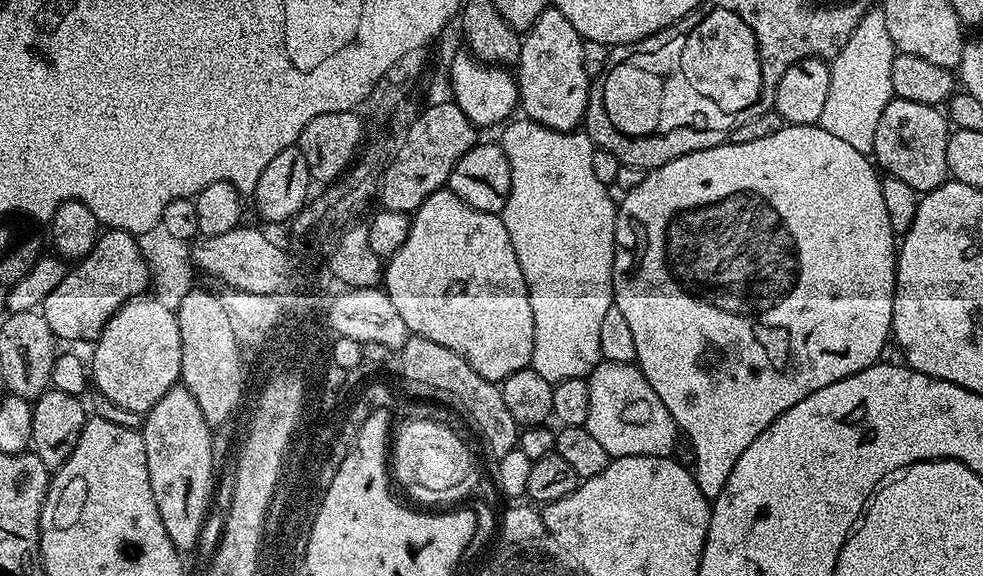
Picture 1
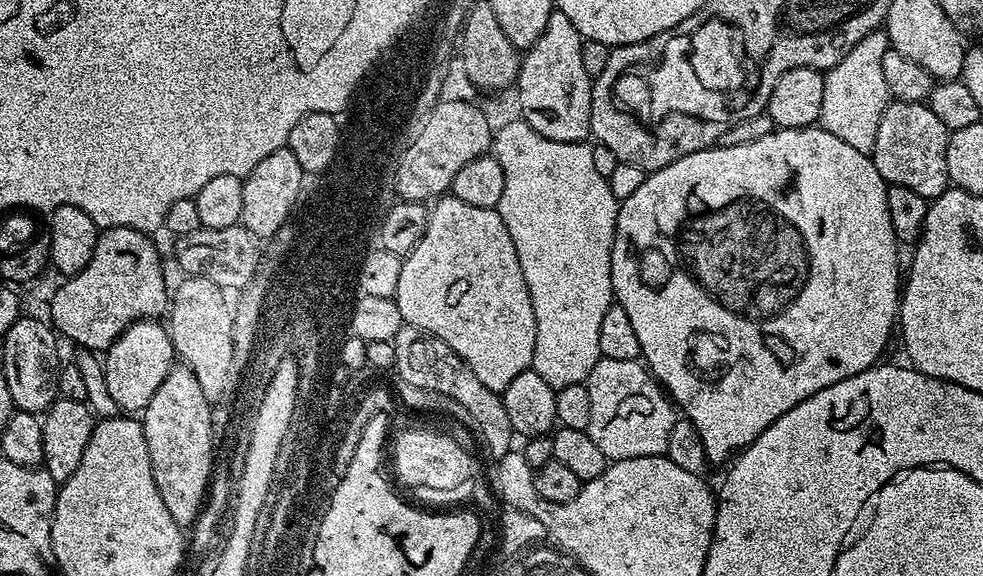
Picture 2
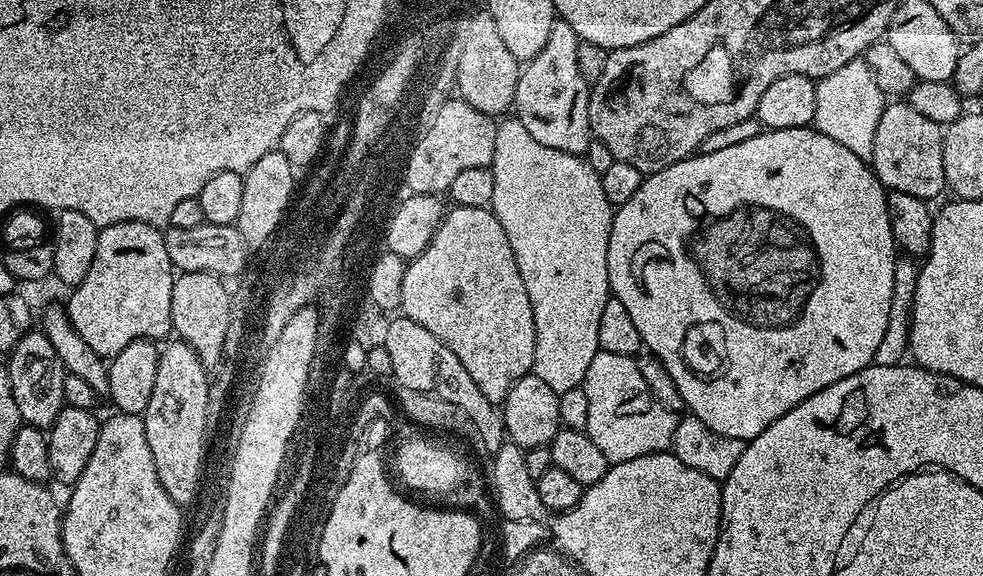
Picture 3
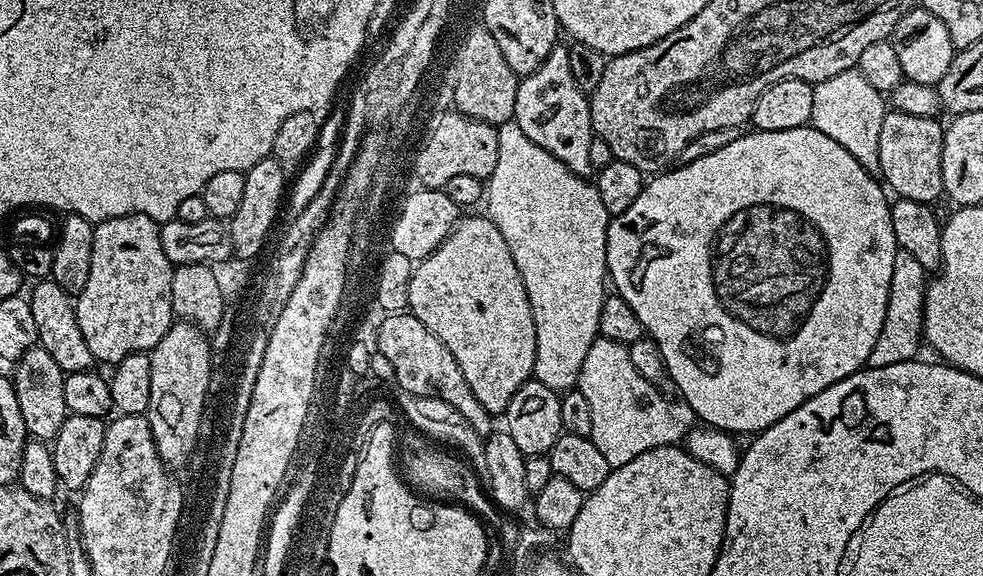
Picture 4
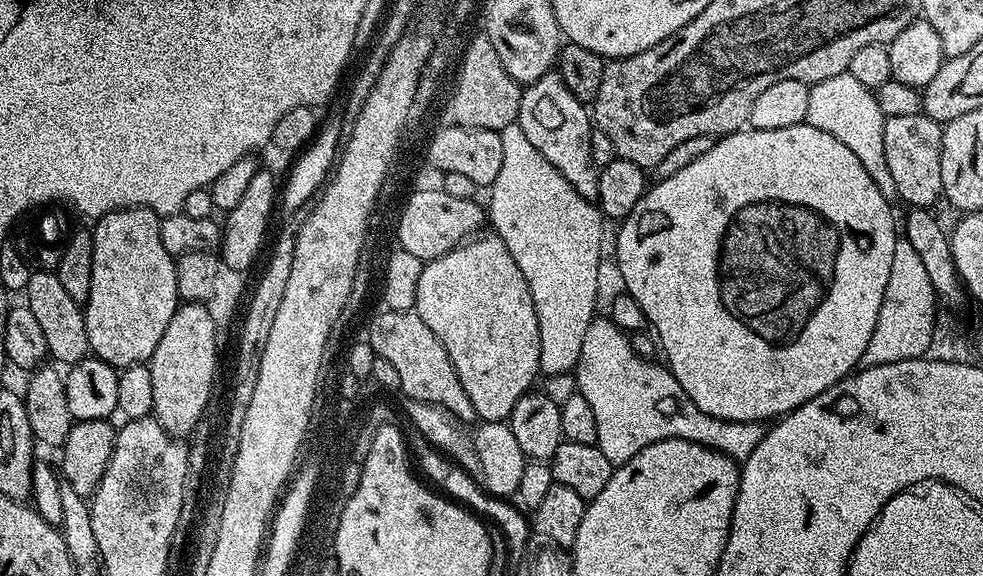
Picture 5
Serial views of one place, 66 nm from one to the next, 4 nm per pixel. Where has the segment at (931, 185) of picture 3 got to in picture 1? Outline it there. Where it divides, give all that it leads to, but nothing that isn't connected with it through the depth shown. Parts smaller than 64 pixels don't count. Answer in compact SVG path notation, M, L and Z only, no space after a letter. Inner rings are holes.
M894 98L882 110L882 118L878 118L871 155L887 175L902 179L916 193L923 194L949 179L946 158L949 135L950 121L939 107Z

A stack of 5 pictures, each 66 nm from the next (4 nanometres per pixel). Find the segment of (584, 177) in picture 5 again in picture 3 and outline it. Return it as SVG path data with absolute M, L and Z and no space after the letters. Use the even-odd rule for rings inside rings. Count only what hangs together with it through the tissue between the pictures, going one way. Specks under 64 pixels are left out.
M557 19L546 46L521 67L514 105L515 119L520 120L542 146L554 146L554 150L575 156L584 156L594 138L588 117L590 86L578 70L580 42L572 27L565 20Z

